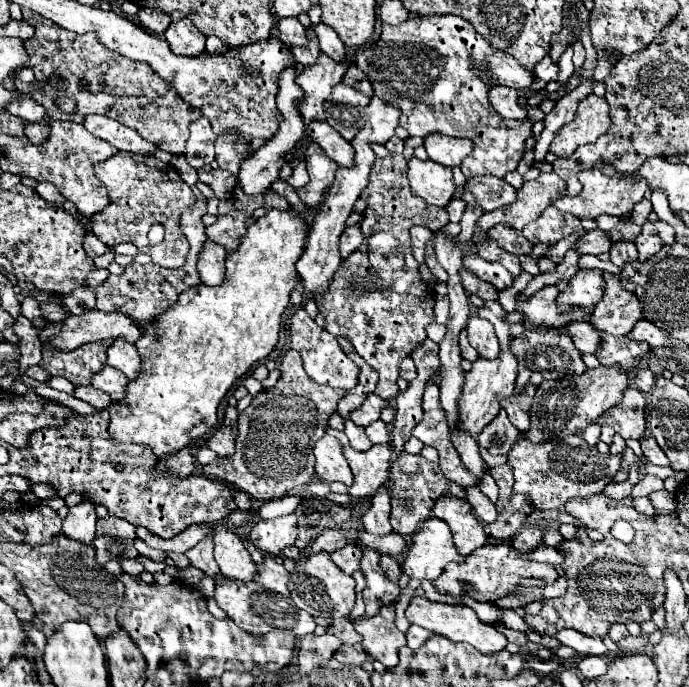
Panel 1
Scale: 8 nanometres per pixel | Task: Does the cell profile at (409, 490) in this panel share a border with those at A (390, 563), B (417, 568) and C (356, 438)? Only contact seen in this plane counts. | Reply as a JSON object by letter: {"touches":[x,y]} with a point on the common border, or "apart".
{"A":"apart","B":{"touches":[420,527]},"C":"apart"}

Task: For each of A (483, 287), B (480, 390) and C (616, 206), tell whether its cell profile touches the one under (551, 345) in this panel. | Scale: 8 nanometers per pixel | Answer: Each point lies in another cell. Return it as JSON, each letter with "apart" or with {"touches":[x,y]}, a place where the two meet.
{"A":"apart","B":{"touches":[517,364]},"C":"apart"}

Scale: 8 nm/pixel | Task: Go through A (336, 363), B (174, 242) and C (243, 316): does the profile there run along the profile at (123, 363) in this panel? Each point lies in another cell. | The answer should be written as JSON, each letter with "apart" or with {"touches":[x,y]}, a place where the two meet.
{"A":"apart","B":"apart","C":{"touches":[140,363]}}

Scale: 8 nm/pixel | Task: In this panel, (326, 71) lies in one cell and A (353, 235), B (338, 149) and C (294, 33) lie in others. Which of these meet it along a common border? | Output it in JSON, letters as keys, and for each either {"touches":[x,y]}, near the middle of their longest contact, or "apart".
{"A":"apart","B":{"touches":[313,120]},"C":"apart"}

